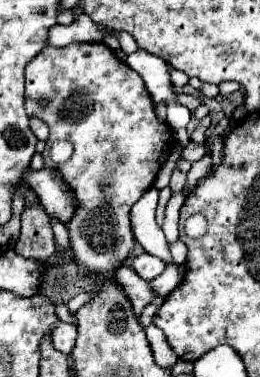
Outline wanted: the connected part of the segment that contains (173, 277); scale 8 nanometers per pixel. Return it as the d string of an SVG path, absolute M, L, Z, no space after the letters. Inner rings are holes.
M168 264L164 274L160 274L160 278L152 280L152 288L156 288L156 292L160 296L168 296L180 282L182 282L182 276L178 272L178 266L176 264Z

